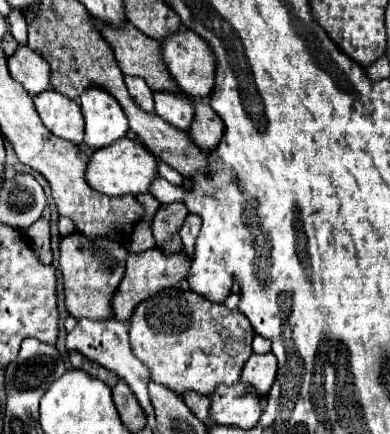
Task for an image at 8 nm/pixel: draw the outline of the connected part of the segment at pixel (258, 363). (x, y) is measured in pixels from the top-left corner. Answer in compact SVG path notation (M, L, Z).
M273 352L253 354L241 372L241 382L251 384L257 390L257 394L267 396L275 380L275 374L277 374L277 358L273 358Z

